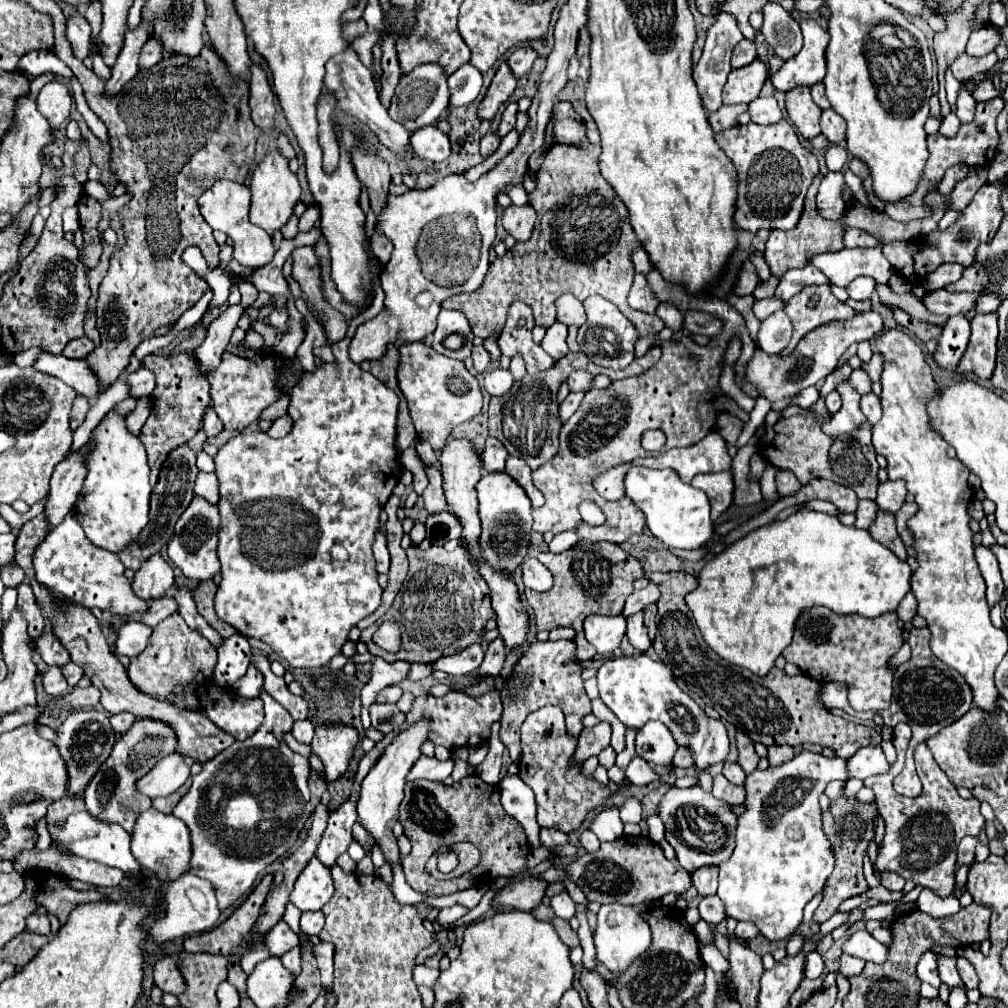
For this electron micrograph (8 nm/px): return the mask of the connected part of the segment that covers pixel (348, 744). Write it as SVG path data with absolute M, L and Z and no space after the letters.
M337 724L315 726L311 748L325 766L327 784L339 780L345 774L357 742L359 742L357 730L351 726L337 726Z

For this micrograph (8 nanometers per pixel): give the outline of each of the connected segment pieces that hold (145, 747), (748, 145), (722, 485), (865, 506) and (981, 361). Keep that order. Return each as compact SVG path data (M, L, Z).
M155 718L135 720L135 724L117 740L111 756L95 774L93 782L89 782L89 788L85 788L85 808L89 810L89 814L101 818L103 822L117 822L125 826L127 832L131 832L137 814L141 814L141 810L147 810L151 806L149 798L133 790L133 782L137 782L137 778L147 774L161 758L173 754L175 750L177 750L177 734L167 722Z
M779 120L771 126L749 122L745 126L723 130L715 136L715 140L737 168L739 190L735 204L735 224L751 234L761 228L791 230L799 222L807 188L819 174L815 154L799 142L793 126L787 120Z
M731 470L721 474L697 474L691 484L703 490L711 502L711 518L717 520L733 502L733 478Z
M859 500L855 516L857 516L855 526L867 530L875 522L875 518L877 518L877 504L873 500Z
M997 312L977 314L971 320L971 340L959 362L959 370L975 372L979 378L989 378L995 366L997 334Z

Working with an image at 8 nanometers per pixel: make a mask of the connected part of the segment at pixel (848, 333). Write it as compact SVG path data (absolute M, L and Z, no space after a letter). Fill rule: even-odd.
M873 310L857 312L853 318L847 318L843 322L829 322L825 326L811 330L809 334L805 334L805 338L801 338L801 342L795 346L793 354L789 354L785 358L769 356L757 348L749 366L745 368L745 374L757 388L761 388L761 396L765 396L771 402L777 402L785 396L793 396L801 388L817 384L821 378L825 378L827 374L831 374L835 370L839 358L851 344L857 344L861 340L871 340L881 330L883 330L883 320L877 312L873 312Z

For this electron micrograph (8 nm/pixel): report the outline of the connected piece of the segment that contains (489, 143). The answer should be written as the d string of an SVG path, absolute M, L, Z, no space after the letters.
M485 134L481 138L481 156L489 156L497 150L499 146L499 136L497 134Z

